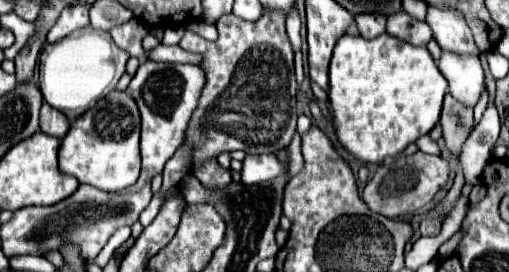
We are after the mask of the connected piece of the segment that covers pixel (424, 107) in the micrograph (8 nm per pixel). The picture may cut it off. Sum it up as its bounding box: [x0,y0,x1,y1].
[328,33,448,163]

